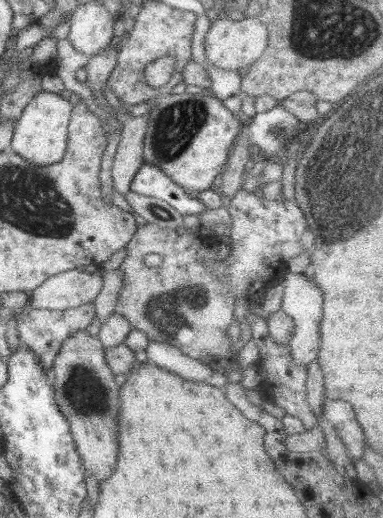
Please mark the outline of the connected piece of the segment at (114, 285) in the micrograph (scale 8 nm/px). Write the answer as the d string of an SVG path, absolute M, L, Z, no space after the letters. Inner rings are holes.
M121 269L107 272L102 270L101 275L103 289L94 299L93 305L95 305L95 317L103 323L116 311L121 284L123 284L123 273L121 273Z

